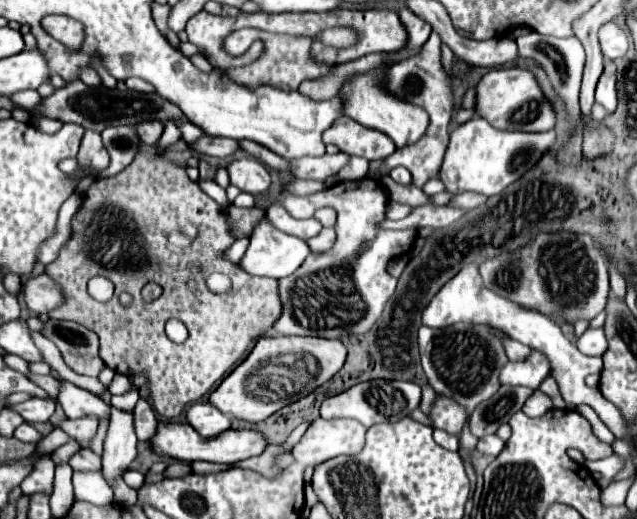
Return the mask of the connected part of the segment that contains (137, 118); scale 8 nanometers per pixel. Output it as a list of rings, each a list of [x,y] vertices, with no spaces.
[[[81,80],[69,82],[65,88],[59,88],[53,96],[45,98],[43,106],[41,106],[41,112],[49,118],[57,118],[61,122],[73,122],[73,124],[79,124],[83,128],[93,128],[97,132],[105,130],[107,126],[119,126],[119,124],[131,124],[133,126],[133,124],[139,124],[139,122],[145,122],[145,120],[167,122],[167,118],[171,118],[171,120],[181,120],[183,118],[183,112],[179,110],[179,106],[175,106],[173,102],[167,102],[167,98],[159,96],[157,92],[143,94],[143,92],[133,92],[133,90],[109,90],[105,86],[87,86]]]

